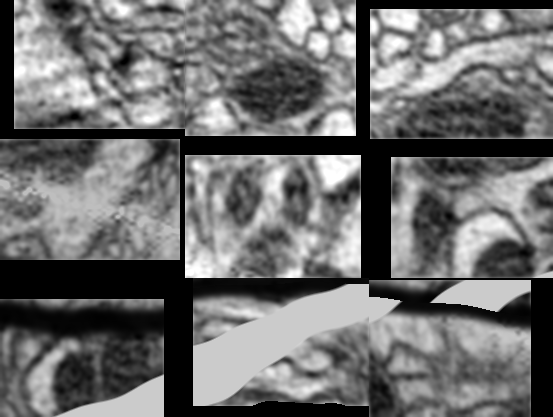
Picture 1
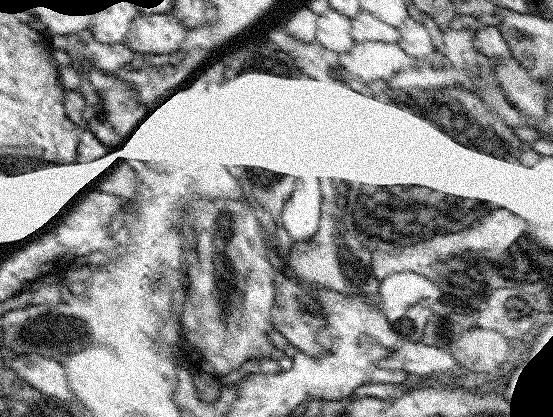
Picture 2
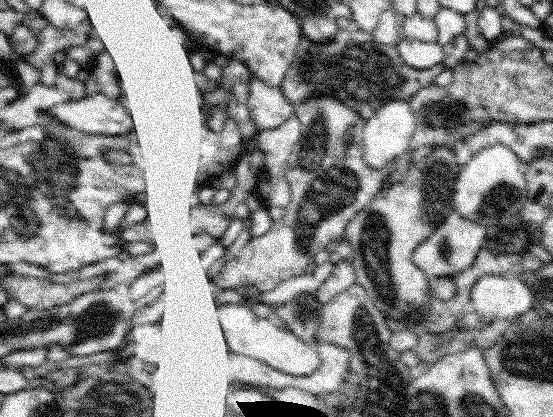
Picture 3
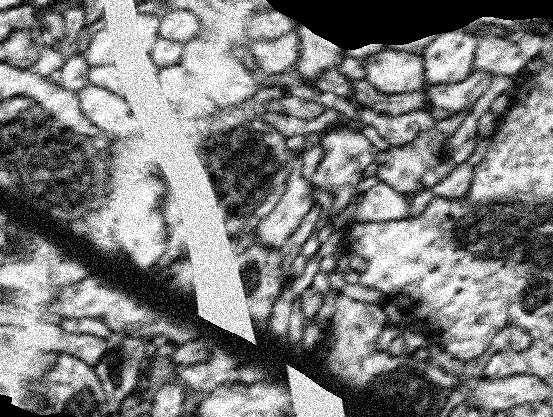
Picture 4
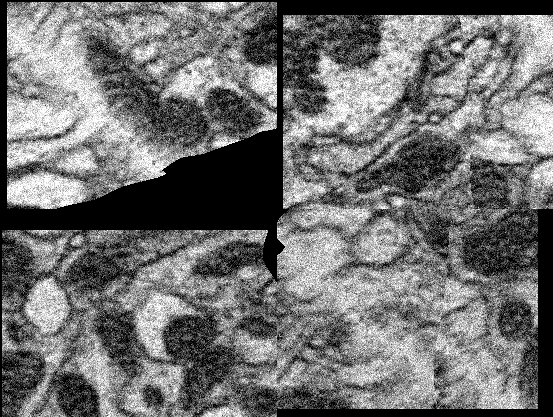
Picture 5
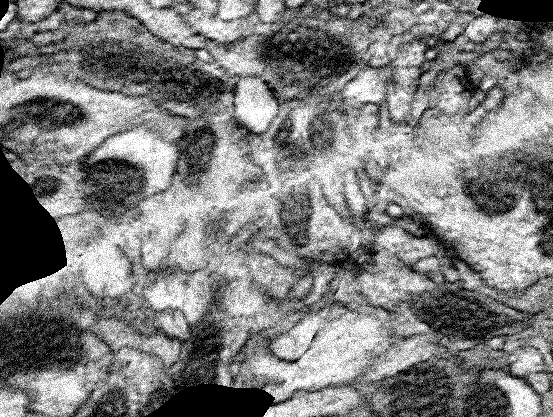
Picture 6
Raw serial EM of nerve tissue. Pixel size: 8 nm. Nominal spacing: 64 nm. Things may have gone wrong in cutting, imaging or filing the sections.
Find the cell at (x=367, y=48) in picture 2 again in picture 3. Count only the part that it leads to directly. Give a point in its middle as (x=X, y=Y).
(x=420, y=56)

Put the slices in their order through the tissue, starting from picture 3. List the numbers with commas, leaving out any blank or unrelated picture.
3, 5, 6, 1, 4, 2

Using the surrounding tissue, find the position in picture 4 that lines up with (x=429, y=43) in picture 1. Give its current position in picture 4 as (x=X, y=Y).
(x=75, y=75)

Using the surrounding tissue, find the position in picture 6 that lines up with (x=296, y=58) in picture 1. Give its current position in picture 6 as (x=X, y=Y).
(x=294, y=20)

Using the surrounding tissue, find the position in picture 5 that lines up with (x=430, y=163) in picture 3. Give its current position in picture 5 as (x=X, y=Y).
(x=98, y=322)

